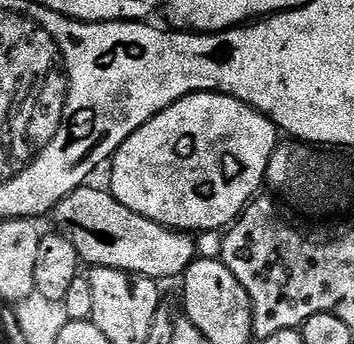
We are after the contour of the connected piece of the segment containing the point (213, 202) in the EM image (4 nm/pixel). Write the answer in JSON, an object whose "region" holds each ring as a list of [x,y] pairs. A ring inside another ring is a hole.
{"region":[[[197,92],[194,96],[184,96],[181,100],[176,100],[167,110],[152,116],[146,124],[139,126],[139,130],[135,130],[135,134],[131,134],[131,138],[127,138],[127,142],[123,142],[123,146],[117,148],[116,154],[111,157],[113,169],[109,172],[107,188],[115,199],[123,202],[123,206],[127,206],[127,210],[135,210],[135,214],[161,224],[165,228],[176,228],[178,232],[190,234],[215,232],[232,224],[245,211],[246,204],[262,191],[261,184],[266,183],[265,175],[269,169],[273,151],[279,147],[277,136],[279,137],[277,125],[272,124],[263,113],[257,112],[249,104],[233,96],[223,96],[220,92]]]}

